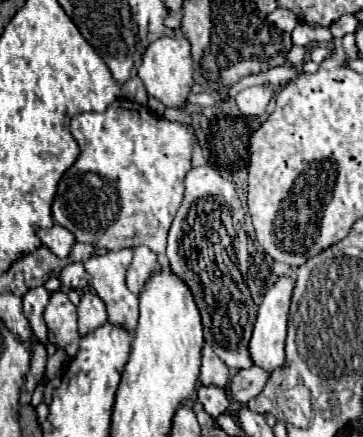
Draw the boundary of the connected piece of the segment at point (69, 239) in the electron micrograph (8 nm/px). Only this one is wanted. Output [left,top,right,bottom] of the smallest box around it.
[39,225,75,259]

